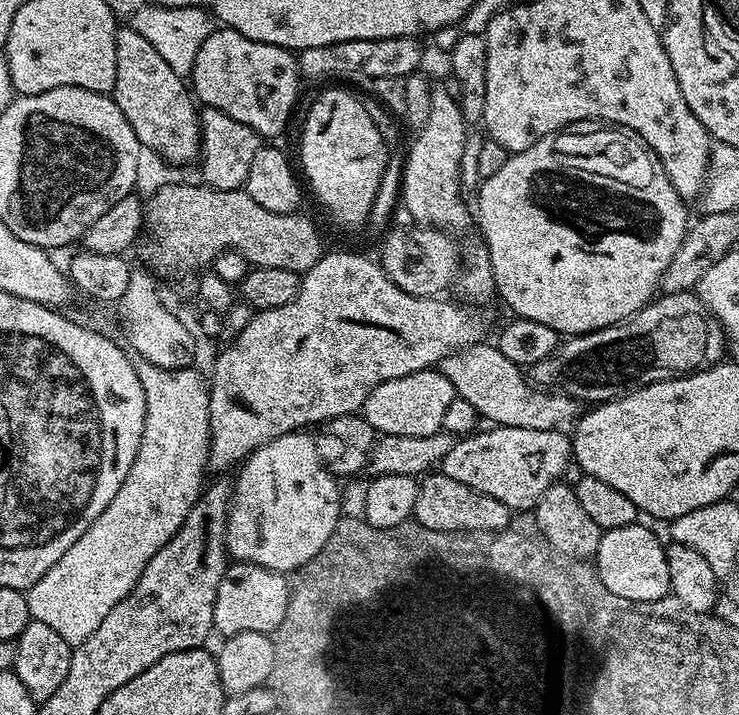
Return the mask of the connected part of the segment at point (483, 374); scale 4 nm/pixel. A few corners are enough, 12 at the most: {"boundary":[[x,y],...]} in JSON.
{"boundary":[[495,343],[440,359],[492,426],[557,430],[582,408],[530,382]]}

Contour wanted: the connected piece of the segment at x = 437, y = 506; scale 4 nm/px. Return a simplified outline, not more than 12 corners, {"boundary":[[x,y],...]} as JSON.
{"boundary":[[442,474],[419,481],[416,523],[497,532],[513,509]]}

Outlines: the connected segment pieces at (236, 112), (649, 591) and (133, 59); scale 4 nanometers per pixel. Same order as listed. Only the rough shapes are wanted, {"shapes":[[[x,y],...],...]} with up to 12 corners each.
{"shapes":[[[223,26],[190,73],[204,108],[283,134],[300,84],[289,49]],[[637,522],[607,529],[594,567],[618,598],[669,595],[665,545]],[[130,26],[116,29],[110,95],[141,149],[200,154],[185,77]]]}

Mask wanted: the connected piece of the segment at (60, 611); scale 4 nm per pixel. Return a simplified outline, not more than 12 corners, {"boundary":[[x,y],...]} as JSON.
{"boundary":[[132,365],[142,442],[110,506],[27,589],[86,642],[209,471],[209,381]]}

